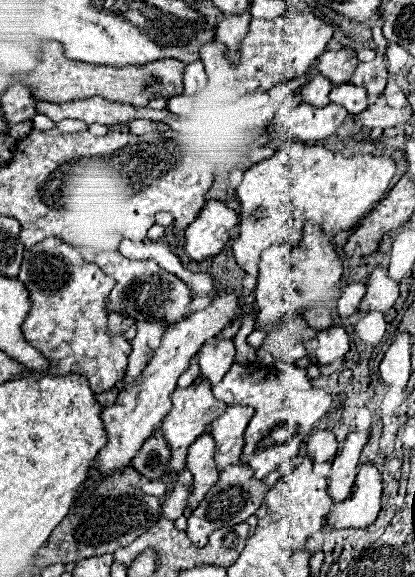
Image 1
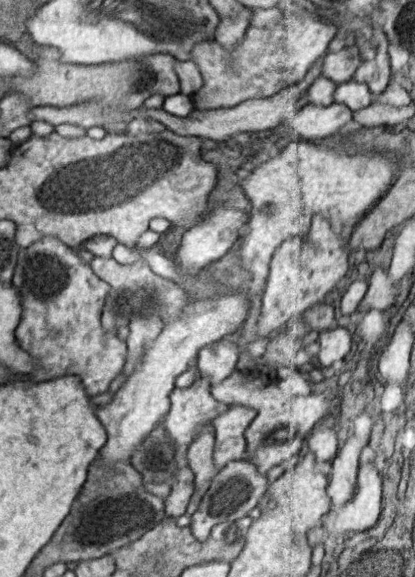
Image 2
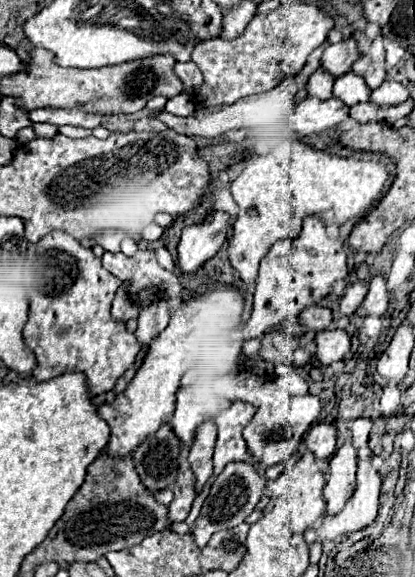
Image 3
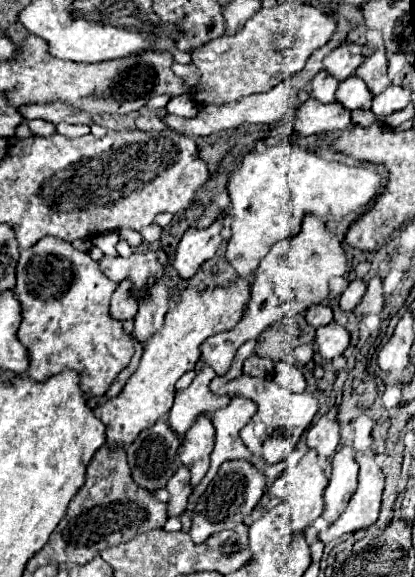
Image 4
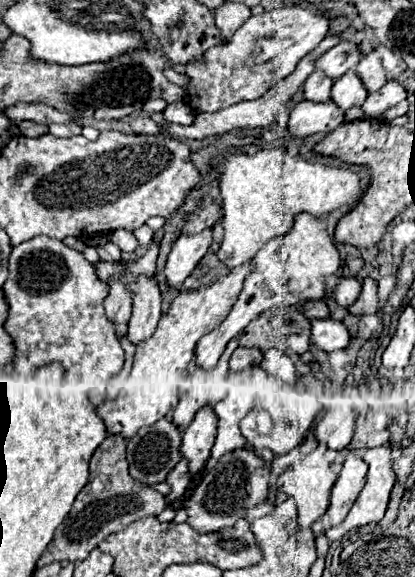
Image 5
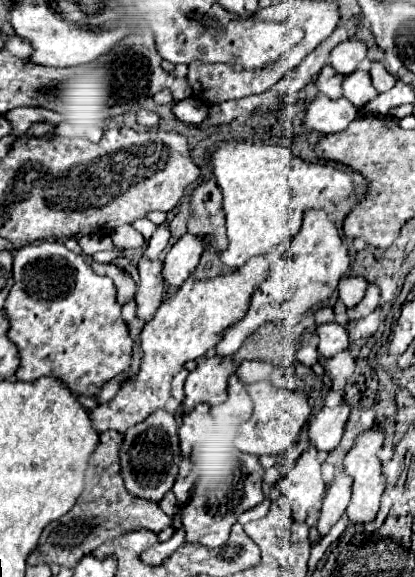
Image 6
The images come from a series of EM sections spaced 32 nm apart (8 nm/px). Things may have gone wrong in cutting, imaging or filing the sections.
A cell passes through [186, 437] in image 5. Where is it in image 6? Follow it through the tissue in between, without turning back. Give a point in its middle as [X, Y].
[197, 428]

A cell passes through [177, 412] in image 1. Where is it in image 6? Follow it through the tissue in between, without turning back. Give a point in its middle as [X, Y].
[208, 383]

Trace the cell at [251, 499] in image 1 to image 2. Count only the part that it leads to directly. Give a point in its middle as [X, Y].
[234, 494]

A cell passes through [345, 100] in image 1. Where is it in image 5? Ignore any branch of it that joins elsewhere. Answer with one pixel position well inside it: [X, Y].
[348, 92]

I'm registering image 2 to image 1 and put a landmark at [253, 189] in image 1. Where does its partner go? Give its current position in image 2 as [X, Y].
[264, 187]

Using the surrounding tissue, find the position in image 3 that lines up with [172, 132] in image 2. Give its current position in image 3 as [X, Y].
[173, 131]

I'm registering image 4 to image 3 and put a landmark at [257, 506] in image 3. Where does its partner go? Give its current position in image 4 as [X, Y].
[256, 508]

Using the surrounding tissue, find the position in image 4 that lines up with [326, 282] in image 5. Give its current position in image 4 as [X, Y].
[332, 286]

